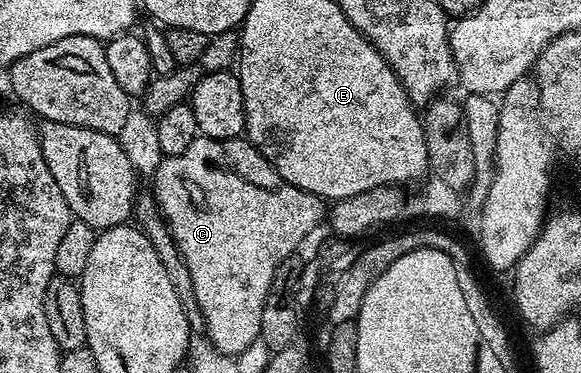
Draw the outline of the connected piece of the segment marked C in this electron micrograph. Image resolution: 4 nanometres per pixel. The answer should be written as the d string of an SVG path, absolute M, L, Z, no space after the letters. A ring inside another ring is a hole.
M200 134L184 154L163 158L152 181L152 194L192 276L192 287L207 323L207 335L221 355L237 357L261 337L260 318L264 314L275 264L288 256L294 244L301 242L303 232L310 229L318 217L327 215L327 205L321 196L300 190L280 178L245 138L217 140Z

